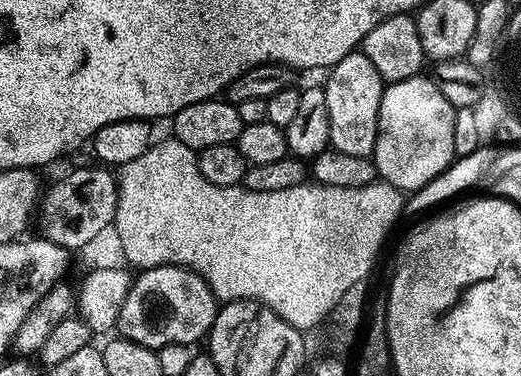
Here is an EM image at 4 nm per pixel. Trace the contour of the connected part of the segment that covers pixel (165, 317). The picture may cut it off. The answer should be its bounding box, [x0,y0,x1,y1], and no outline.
[141,265,217,351]

